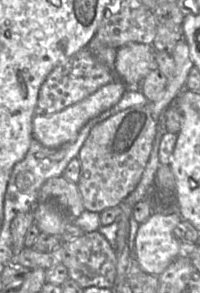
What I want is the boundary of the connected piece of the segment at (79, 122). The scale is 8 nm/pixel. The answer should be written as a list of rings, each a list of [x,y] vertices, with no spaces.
[[[120,79],[105,84],[91,95],[59,112],[53,114],[35,114],[32,121],[33,138],[49,148],[57,148],[76,139],[81,128],[92,118],[113,107],[119,102],[126,90]]]

